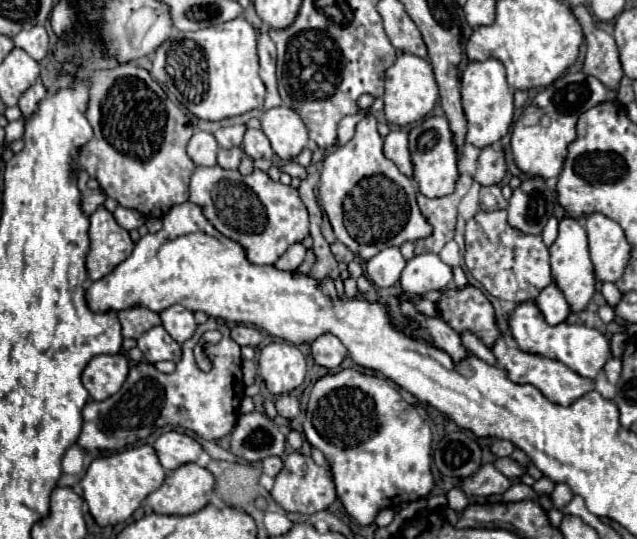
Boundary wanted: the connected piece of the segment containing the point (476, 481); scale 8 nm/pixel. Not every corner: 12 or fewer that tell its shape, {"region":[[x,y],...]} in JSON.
{"region":[[493,464],[459,482],[467,496],[503,494],[511,486]]}

